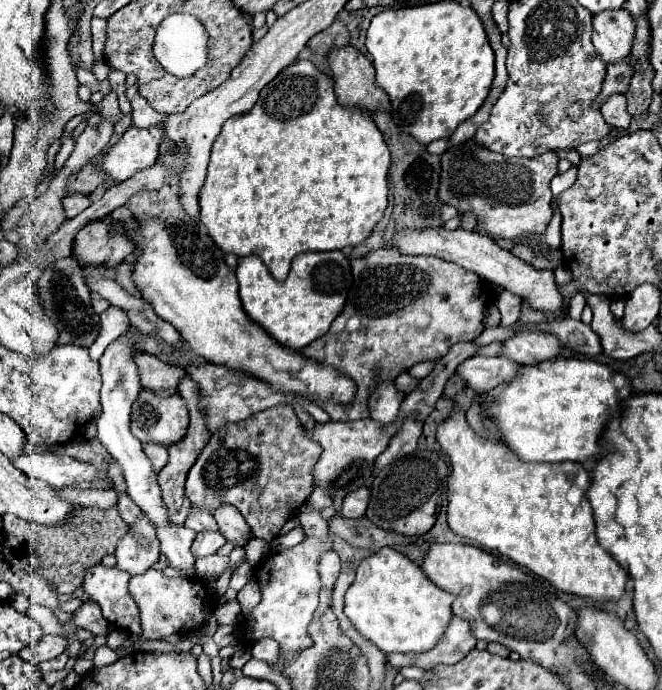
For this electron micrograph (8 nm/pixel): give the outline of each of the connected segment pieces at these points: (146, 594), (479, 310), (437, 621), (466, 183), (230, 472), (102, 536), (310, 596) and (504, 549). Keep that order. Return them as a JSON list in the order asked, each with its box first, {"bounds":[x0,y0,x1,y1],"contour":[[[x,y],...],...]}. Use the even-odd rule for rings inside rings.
[{"bounds":[129,569,211,641],"contour":[[[149,569],[143,575],[135,575],[129,581],[131,595],[141,611],[141,639],[155,641],[163,639],[173,633],[193,633],[205,625],[209,607],[211,607],[211,593],[207,591],[203,581],[193,579],[169,579],[163,571]]]},{"bounds":[305,249,493,421],"contour":[[[377,249],[365,257],[353,259],[353,291],[349,291],[345,309],[333,321],[331,329],[305,347],[305,355],[317,359],[321,363],[333,365],[339,371],[347,373],[357,383],[357,397],[351,405],[343,407],[337,403],[321,403],[321,407],[331,415],[333,421],[355,421],[367,419],[369,393],[377,385],[375,369],[381,369],[381,379],[395,379],[399,371],[409,369],[421,361],[439,361],[445,351],[459,341],[473,341],[483,333],[483,309],[493,301],[489,289],[479,279],[479,275],[471,271],[463,271],[463,267],[443,261],[439,257],[429,255],[403,255],[397,249]]]},{"bounds":[345,547,453,653],"contour":[[[383,547],[365,557],[357,577],[345,593],[345,615],[353,627],[385,653],[421,653],[439,641],[451,619],[453,595],[427,579],[423,569],[407,555]]]},{"bounds":[441,141,559,239],"contour":[[[467,141],[461,147],[451,147],[443,153],[443,171],[441,171],[441,201],[453,205],[459,213],[473,211],[477,223],[481,223],[483,235],[491,239],[507,237],[521,239],[527,235],[543,235],[551,217],[551,179],[559,173],[557,153],[545,153],[535,159],[509,159],[491,153],[473,141]]]},{"bounds":[185,405,321,541],"contour":[[[277,405],[265,411],[259,411],[251,415],[245,421],[225,425],[225,429],[219,429],[211,435],[207,447],[203,449],[201,457],[193,465],[193,469],[187,475],[185,493],[191,501],[191,505],[215,511],[221,505],[233,505],[237,511],[245,517],[245,521],[251,525],[251,531],[255,537],[271,541],[277,535],[281,535],[281,527],[299,513],[301,505],[307,501],[307,497],[313,491],[313,465],[317,463],[321,455],[321,445],[311,441],[305,435],[305,429],[299,425],[299,419],[291,405]]]},{"bounds":[11,507,129,595],"contour":[[[77,507],[77,517],[69,521],[71,527],[47,527],[37,525],[37,529],[31,529],[33,533],[27,533],[27,537],[13,537],[11,539],[11,555],[15,555],[15,561],[27,565],[31,573],[39,573],[47,577],[57,593],[73,595],[75,589],[83,585],[83,571],[91,565],[101,563],[101,559],[115,551],[117,541],[129,531],[129,525],[121,519],[117,509],[93,509],[93,507]]]},{"bounds":[251,537,331,663],"contour":[[[307,537],[299,545],[269,557],[257,569],[263,599],[251,611],[253,617],[251,641],[257,641],[261,637],[275,639],[283,651],[281,663],[287,661],[289,657],[295,657],[297,651],[311,645],[307,625],[313,617],[313,611],[319,605],[319,587],[321,587],[317,573],[317,557],[321,557],[321,553],[327,549],[331,549],[331,541],[319,541],[315,537]]]},{"bounds":[437,389,627,601],"contour":[[[469,389],[459,393],[457,411],[437,429],[437,441],[449,455],[453,465],[453,473],[449,477],[449,507],[447,507],[447,523],[451,531],[461,537],[477,541],[489,551],[497,551],[513,559],[517,565],[531,569],[535,575],[555,585],[559,591],[589,597],[595,601],[617,601],[625,593],[627,573],[607,551],[599,547],[595,539],[595,521],[591,505],[584,499],[591,482],[590,475],[587,475],[581,463],[575,461],[525,465],[501,441],[477,435],[469,427],[465,411],[473,403],[473,399],[477,401],[479,397],[481,397],[479,393],[473,393]]]}]

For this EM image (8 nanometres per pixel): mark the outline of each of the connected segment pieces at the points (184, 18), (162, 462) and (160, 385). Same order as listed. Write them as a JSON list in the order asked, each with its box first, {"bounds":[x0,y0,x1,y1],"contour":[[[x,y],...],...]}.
[{"bounds":[153,13,209,77],"contour":[[[185,13],[169,15],[163,19],[163,23],[157,29],[153,51],[165,71],[169,71],[177,77],[189,77],[197,69],[201,69],[201,65],[205,65],[205,61],[207,61],[207,51],[209,51],[207,33],[205,33],[201,21],[197,23],[197,19],[193,15],[185,15]]]},{"bounds":[143,445,169,473],"contour":[[[143,445],[143,449],[145,449],[145,455],[149,457],[149,461],[153,465],[153,471],[159,473],[167,465],[167,457],[169,457],[167,449],[163,445]]]},{"bounds":[133,353,185,397],"contour":[[[137,353],[133,357],[139,369],[141,389],[147,389],[159,397],[171,397],[177,393],[177,383],[185,375],[181,367],[163,363],[157,357],[151,357],[149,353]]]}]

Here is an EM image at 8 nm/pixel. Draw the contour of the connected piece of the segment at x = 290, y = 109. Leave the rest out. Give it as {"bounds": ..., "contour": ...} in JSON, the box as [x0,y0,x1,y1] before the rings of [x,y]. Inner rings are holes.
{"bounds":[199,61,391,281],"contour":[[[297,61],[291,67],[283,69],[269,85],[263,87],[263,91],[259,95],[259,101],[255,103],[255,107],[251,111],[225,121],[223,131],[219,133],[219,137],[213,143],[211,161],[209,161],[209,167],[207,167],[207,179],[205,179],[205,185],[201,187],[201,193],[199,193],[201,223],[207,227],[209,237],[215,241],[215,245],[223,253],[233,253],[237,257],[257,255],[257,257],[263,259],[263,263],[269,267],[271,275],[277,281],[285,281],[295,255],[305,253],[305,251],[335,251],[335,249],[343,249],[343,247],[349,247],[349,245],[355,247],[371,235],[373,227],[383,217],[383,211],[387,207],[387,193],[389,193],[387,173],[389,173],[389,167],[391,167],[389,149],[385,145],[385,139],[383,139],[381,131],[371,121],[371,117],[367,117],[359,109],[341,107],[337,97],[335,97],[335,91],[333,91],[333,79],[329,75],[321,73],[313,63]]]}

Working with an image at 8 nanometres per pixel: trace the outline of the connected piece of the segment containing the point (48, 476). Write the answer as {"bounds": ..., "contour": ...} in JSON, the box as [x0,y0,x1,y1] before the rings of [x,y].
{"bounds":[13,451,97,489],"contour":[[[29,451],[21,457],[15,457],[13,465],[33,479],[57,485],[57,489],[63,489],[77,479],[93,481],[93,477],[97,477],[93,465],[85,465],[81,461],[73,461],[71,457],[59,457],[53,453]]]}

